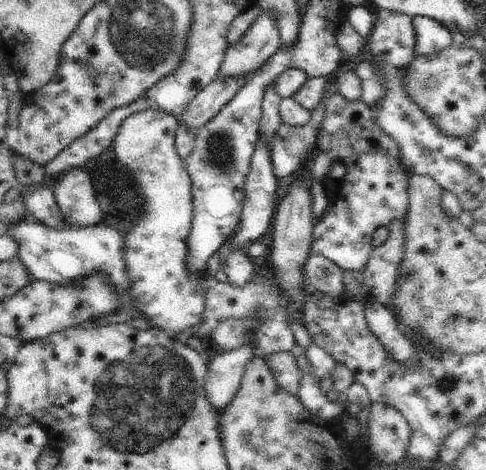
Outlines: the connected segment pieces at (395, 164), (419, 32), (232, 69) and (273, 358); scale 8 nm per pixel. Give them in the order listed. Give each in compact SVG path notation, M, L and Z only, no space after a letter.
M368 152L364 156L352 158L347 165L349 175L338 180L326 176L323 181L330 203L327 213L313 228L309 254L322 254L343 271L356 272L364 270L375 249L372 246L374 231L387 227L392 220L405 220L409 207L408 185L411 174L401 161L390 158L390 154Z
M412 17L412 26L416 30L417 54L434 56L457 41L447 28L430 17Z
M263 10L256 22L244 33L242 40L229 44L224 62L216 78L246 78L258 69L280 47L280 33L272 10Z
M292 351L276 352L276 354L259 355L264 365L264 370L271 374L280 388L298 396L298 386L302 372L298 370L297 359Z

